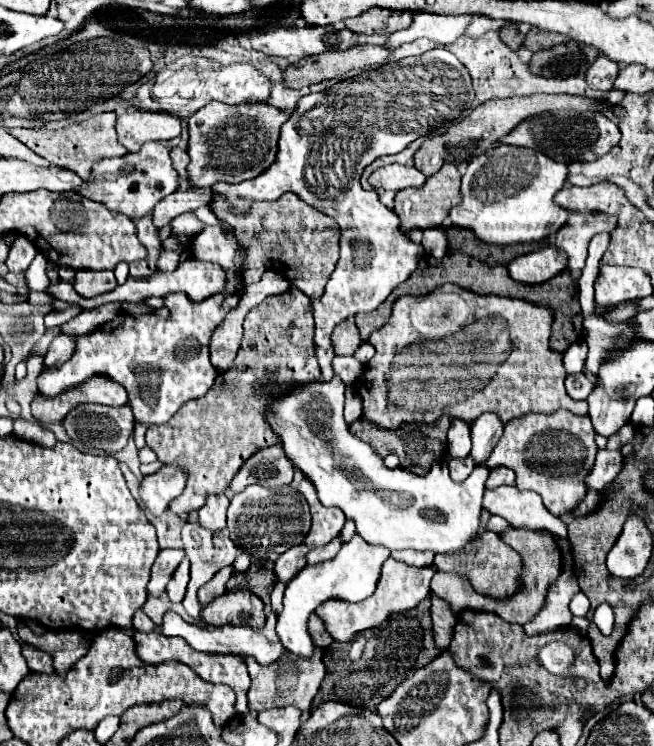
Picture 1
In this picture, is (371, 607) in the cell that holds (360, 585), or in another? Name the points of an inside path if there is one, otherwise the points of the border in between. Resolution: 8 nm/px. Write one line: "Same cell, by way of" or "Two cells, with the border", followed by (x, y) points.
Two cells, with the border (315, 612), (316, 608), (322, 605), (322, 602), (329, 599), (361, 602), (373, 596), (381, 576), (381, 567), (390, 557)

